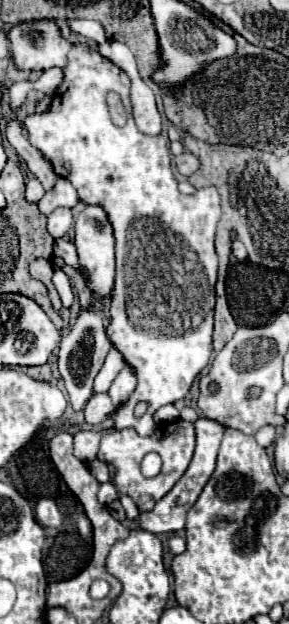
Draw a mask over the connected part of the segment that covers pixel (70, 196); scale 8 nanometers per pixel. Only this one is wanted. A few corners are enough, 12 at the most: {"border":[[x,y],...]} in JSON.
{"border":[[67,179],[39,201],[41,213],[79,203],[75,187]]}

